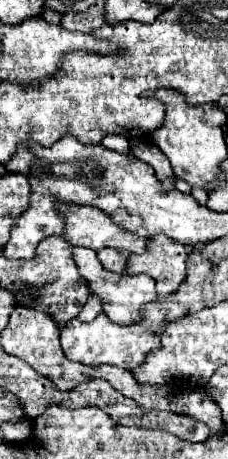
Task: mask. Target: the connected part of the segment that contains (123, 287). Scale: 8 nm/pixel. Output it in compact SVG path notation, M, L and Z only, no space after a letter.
M75 247L73 249L73 257L75 257L75 265L79 267L81 277L87 281L89 285L89 293L91 295L99 295L101 303L103 303L103 311L109 315L111 321L119 323L119 325L129 325L129 323L137 323L139 317L139 309L145 303L151 303L157 299L155 293L155 283L147 277L147 275L127 275L127 273L113 273L109 269L105 269L99 259L97 253L93 249L85 249L85 247Z

